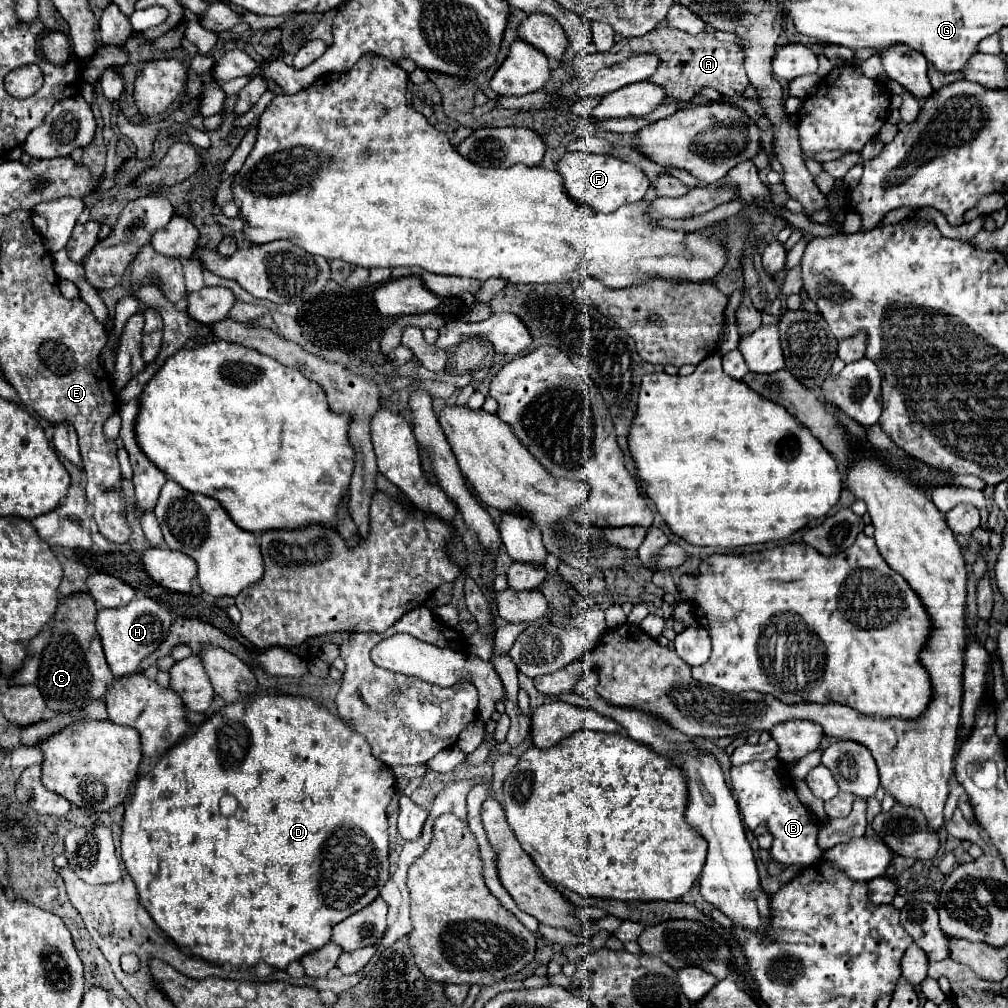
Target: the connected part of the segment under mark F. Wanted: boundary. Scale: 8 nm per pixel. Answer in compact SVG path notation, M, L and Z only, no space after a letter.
M565 153L557 161L557 173L563 177L565 193L575 203L587 205L601 213L611 213L611 211L617 211L621 205L641 201L651 185L651 181L641 169L617 157L607 157L597 153Z

